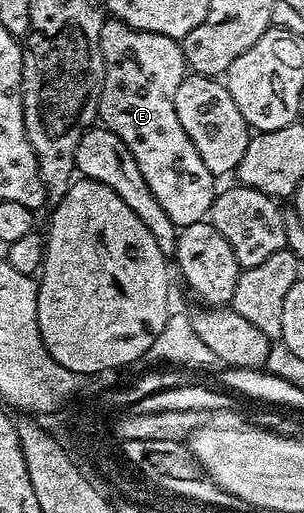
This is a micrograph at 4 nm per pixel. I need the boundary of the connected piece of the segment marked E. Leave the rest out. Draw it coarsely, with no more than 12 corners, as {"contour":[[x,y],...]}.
{"contour":[[101,23],[100,121],[178,228],[215,175],[175,116],[176,38]]}

